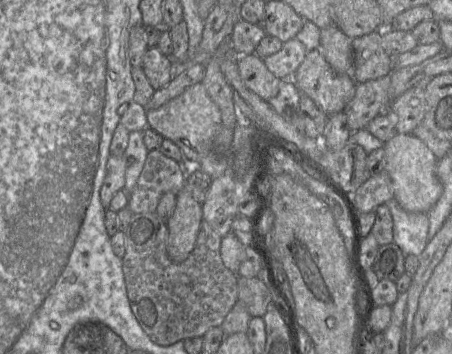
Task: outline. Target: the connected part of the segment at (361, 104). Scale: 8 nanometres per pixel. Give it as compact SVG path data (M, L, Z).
M387 75L357 83L355 96L343 110L352 133L366 128L371 120L389 109L390 82Z

